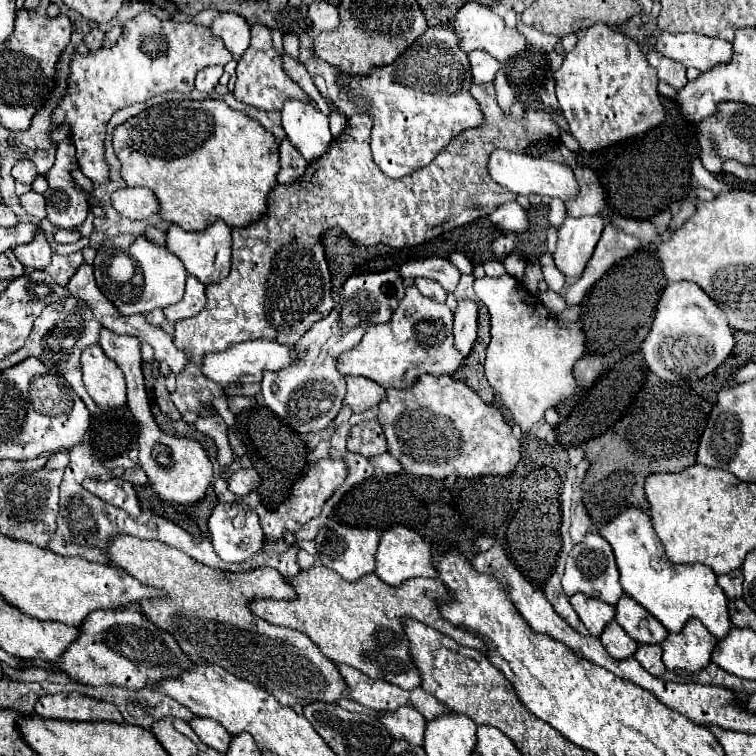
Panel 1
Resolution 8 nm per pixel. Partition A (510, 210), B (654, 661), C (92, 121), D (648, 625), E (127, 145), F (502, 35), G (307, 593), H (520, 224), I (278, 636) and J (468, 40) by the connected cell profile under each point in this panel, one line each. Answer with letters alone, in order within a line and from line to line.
A H
B
C
D
E
F J
G
I

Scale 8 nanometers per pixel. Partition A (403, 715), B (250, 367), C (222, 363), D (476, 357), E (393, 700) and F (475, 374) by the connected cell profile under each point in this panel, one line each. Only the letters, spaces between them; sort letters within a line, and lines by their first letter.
A
B C
D F
E

